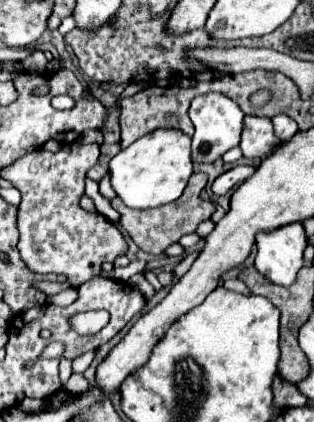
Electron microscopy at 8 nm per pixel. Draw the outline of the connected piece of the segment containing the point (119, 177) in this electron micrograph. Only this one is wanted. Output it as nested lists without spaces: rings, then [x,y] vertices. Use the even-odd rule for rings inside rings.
[[[160,128],[144,134],[110,160],[112,188],[130,208],[158,208],[174,202],[192,176],[190,136],[182,130]]]

